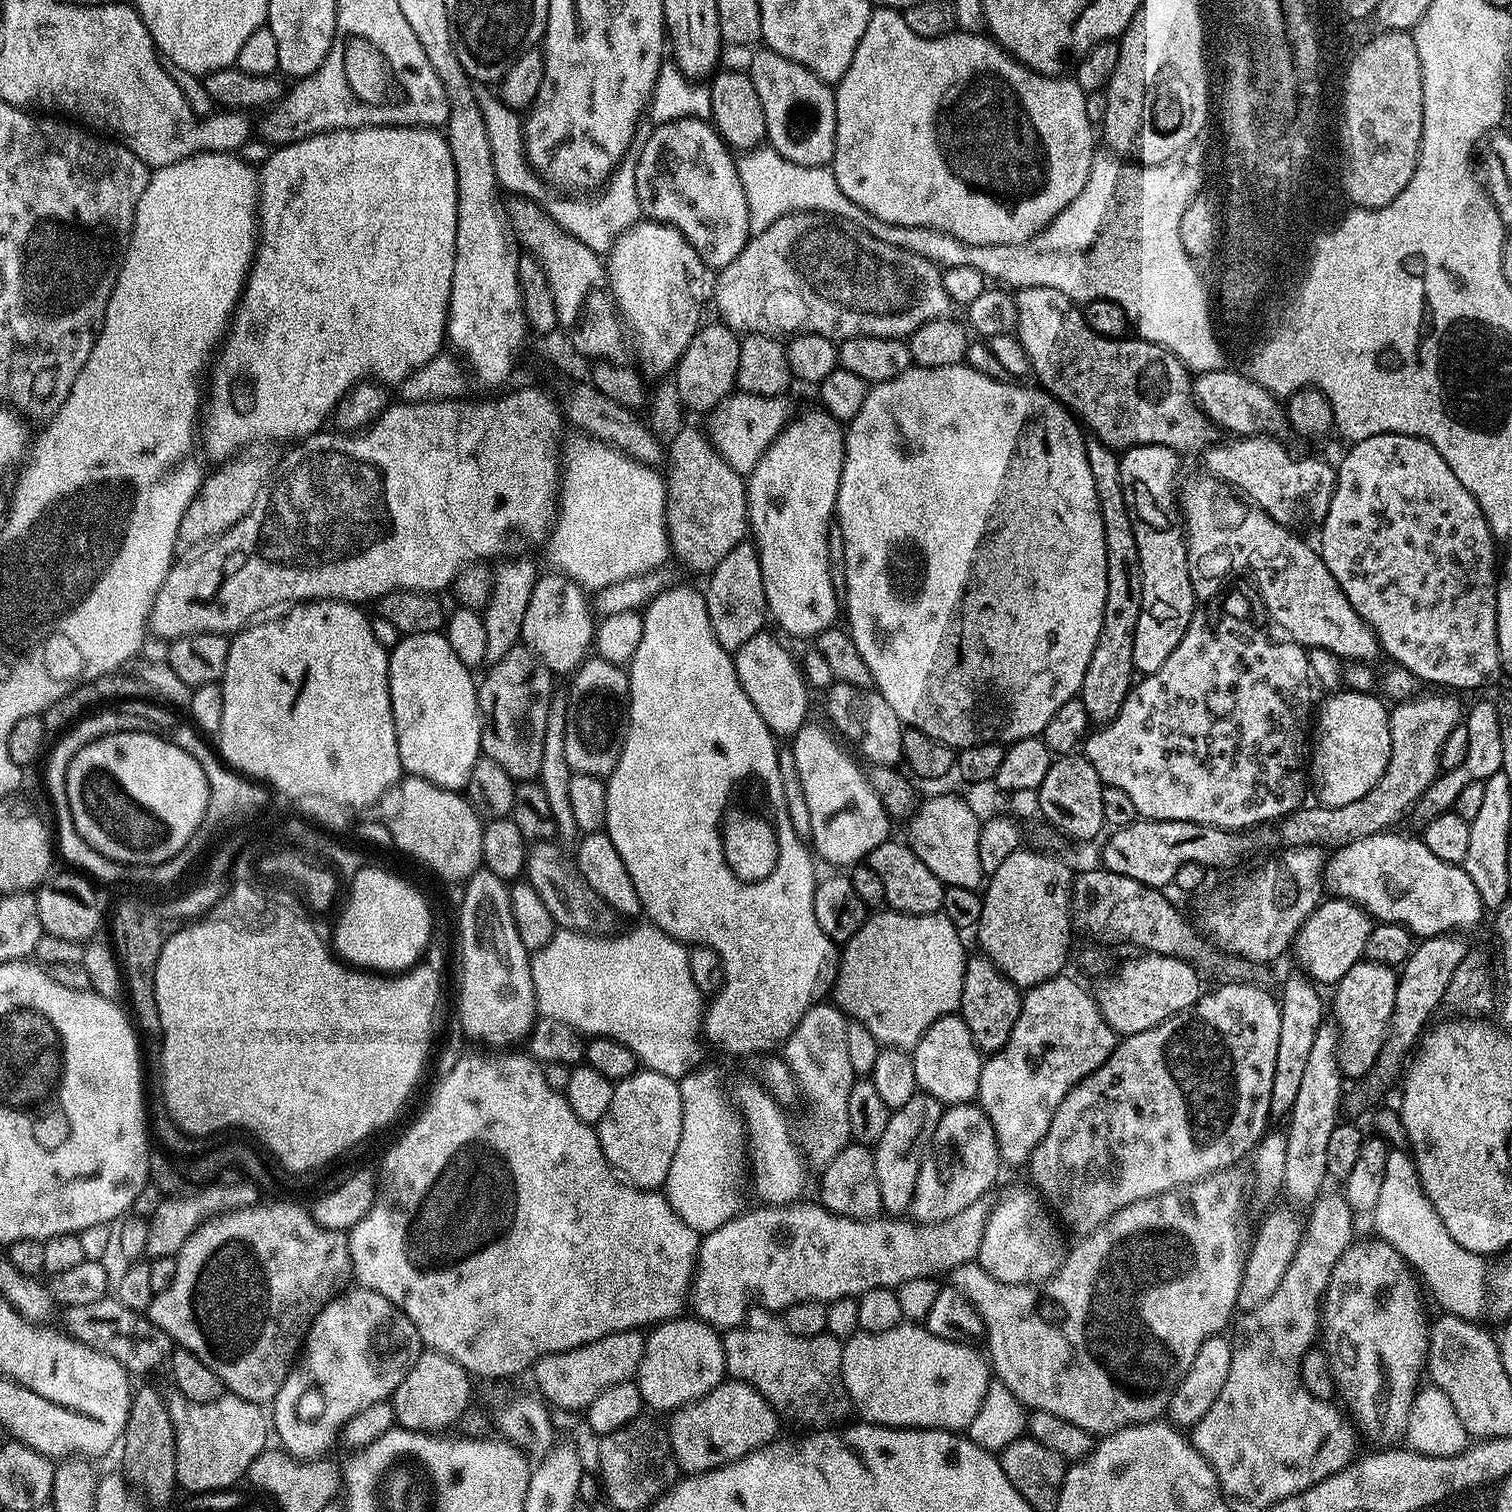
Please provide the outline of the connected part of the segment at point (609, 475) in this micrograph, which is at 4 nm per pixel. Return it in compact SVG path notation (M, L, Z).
M576 434L572 441L569 439L562 448L562 475L560 478L560 499L556 513L556 523L552 531L546 537L548 544L548 560L553 564L555 571L561 576L568 576L575 584L585 590L599 590L606 586L614 586L614 582L622 582L622 578L634 578L638 574L646 574L658 566L669 563L670 549L668 546L668 527L666 526L666 502L668 490L663 475L656 473L657 469L650 464L643 464L626 453L620 452L609 444L603 444L600 440L594 440L591 436Z

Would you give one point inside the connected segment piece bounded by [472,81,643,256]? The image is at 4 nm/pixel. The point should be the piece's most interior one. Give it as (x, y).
(598, 220)

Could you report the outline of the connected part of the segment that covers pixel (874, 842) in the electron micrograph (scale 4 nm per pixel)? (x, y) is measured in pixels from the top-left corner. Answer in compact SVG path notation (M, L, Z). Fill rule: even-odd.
M806 722L802 725L790 740L794 766L798 766L798 778L802 778L802 791L806 793L806 806L810 810L810 830L812 831L810 844L821 861L824 859L828 864L837 864L840 867L837 869L844 870L849 866L856 866L867 861L870 850L874 850L874 846L882 846L882 842L890 838L890 832L888 832L890 818L878 794L868 781L867 771L856 765L857 757L827 727L819 728L812 723Z

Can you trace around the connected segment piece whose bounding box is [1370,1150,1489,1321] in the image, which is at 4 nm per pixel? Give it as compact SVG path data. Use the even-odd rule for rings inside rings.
M1389 1151L1386 1178L1382 1178L1378 1206L1372 1209L1370 1219L1376 1223L1375 1235L1402 1254L1408 1267L1416 1273L1423 1287L1432 1291L1433 1298L1444 1307L1447 1315L1474 1321L1479 1321L1483 1312L1485 1315L1489 1307L1489 1265L1484 1264L1485 1257L1481 1253L1466 1250L1466 1246L1458 1246L1458 1242L1450 1238L1422 1186L1416 1161L1407 1151Z

